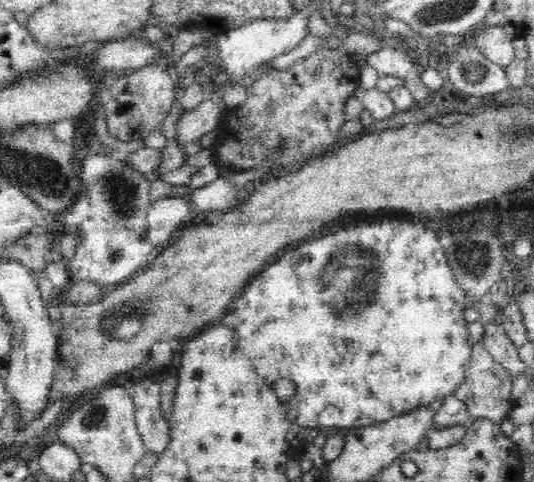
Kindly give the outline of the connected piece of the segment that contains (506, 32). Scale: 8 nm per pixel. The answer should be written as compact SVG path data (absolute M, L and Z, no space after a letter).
M481 26L472 36L476 39L476 47L491 62L504 69L515 59L514 32L510 28Z

